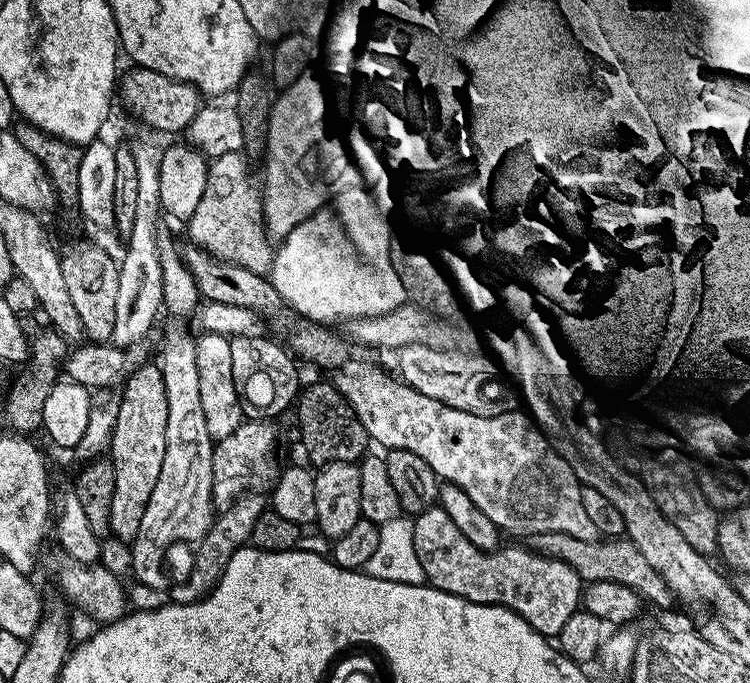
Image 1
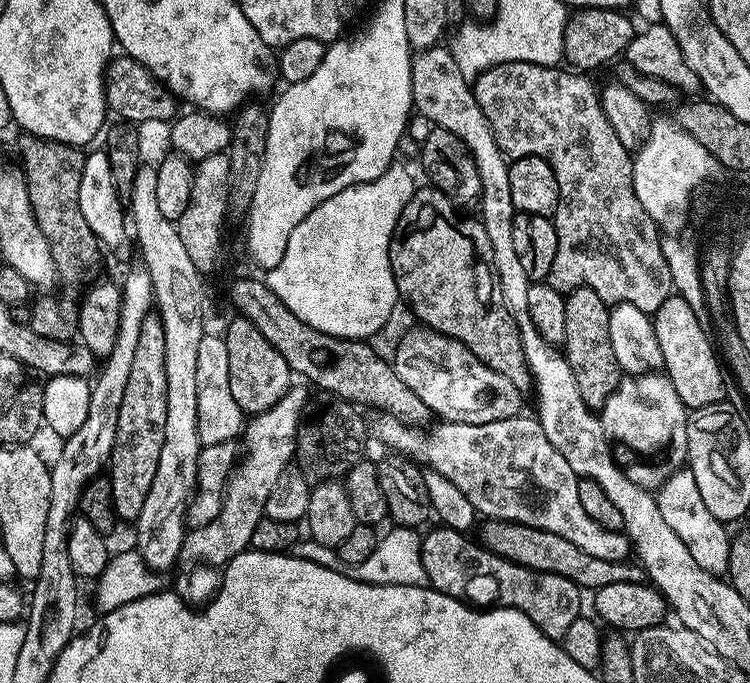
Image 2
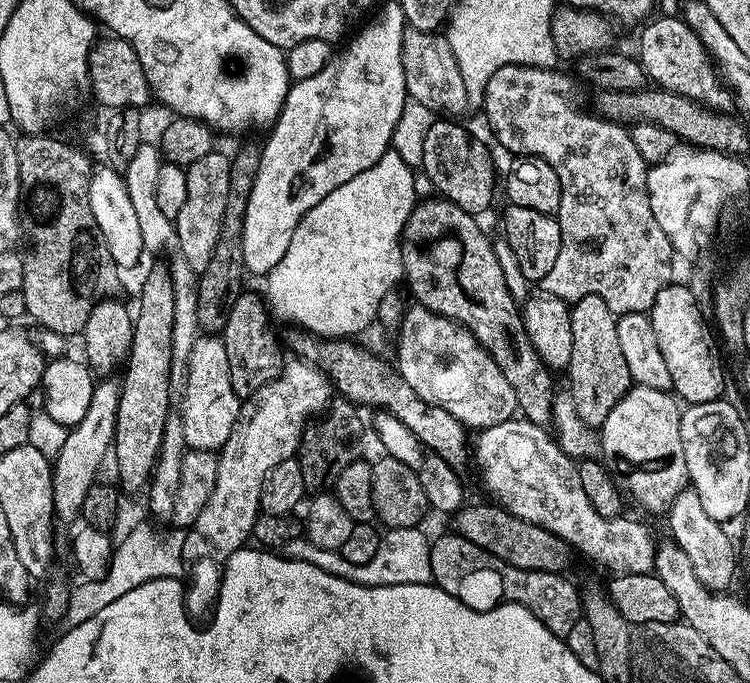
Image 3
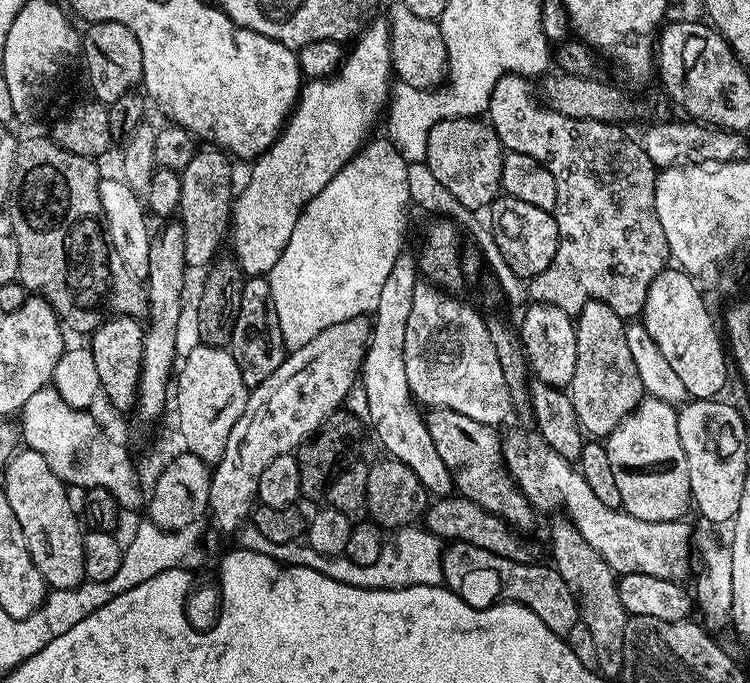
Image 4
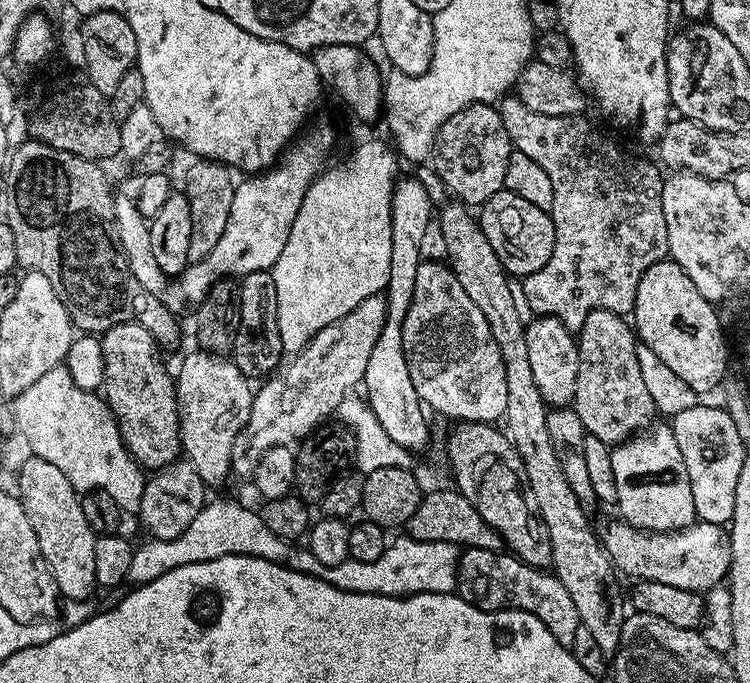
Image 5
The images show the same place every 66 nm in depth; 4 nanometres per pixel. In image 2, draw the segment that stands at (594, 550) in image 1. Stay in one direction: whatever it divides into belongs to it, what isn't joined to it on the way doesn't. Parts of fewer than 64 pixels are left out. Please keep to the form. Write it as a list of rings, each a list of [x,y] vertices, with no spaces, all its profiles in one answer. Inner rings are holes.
[[[485,519],[479,525],[479,532],[479,543],[495,556],[501,556],[502,559],[509,560],[511,564],[527,568],[529,572],[562,574],[562,578],[570,578],[570,582],[574,582],[582,590],[588,590],[588,588],[595,590],[602,586],[610,586],[610,582],[638,584],[645,579],[644,569],[639,563],[628,560],[608,562],[606,558],[593,558],[592,555],[586,554],[586,550],[574,546],[574,542],[566,542],[562,534],[550,534],[550,530],[538,530],[534,526],[522,526],[505,520]]]

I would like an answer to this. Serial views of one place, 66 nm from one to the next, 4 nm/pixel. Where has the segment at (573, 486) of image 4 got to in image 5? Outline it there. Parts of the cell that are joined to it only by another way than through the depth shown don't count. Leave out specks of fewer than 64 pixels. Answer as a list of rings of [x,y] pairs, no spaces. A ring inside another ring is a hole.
[[[616,518],[605,532],[602,532],[602,543],[612,560],[612,567],[617,573],[632,576],[633,581],[649,580],[666,582],[666,586],[678,586],[678,590],[690,590],[707,594],[709,590],[725,583],[728,565],[732,563],[732,537],[721,525],[697,522],[678,528],[675,532],[645,532],[633,524],[625,524]]]

